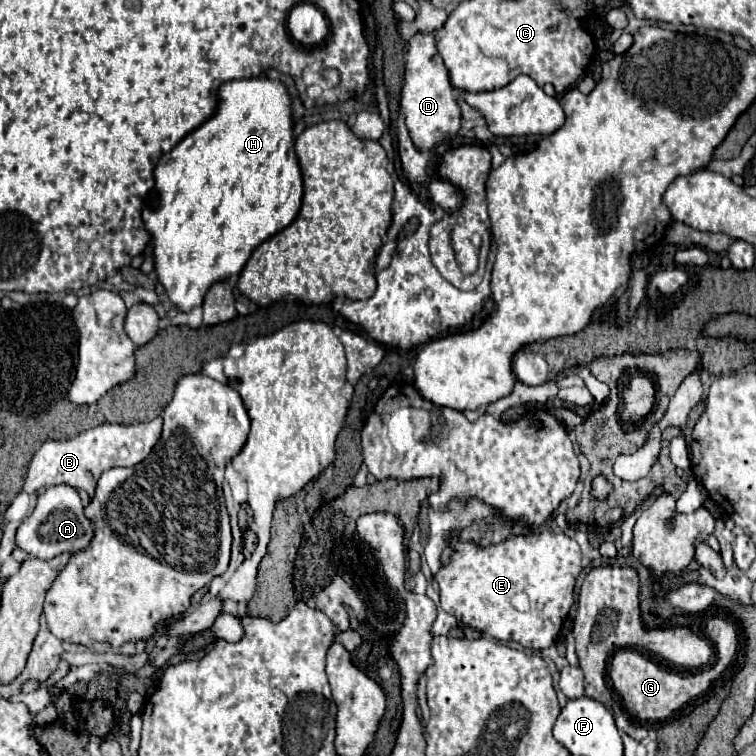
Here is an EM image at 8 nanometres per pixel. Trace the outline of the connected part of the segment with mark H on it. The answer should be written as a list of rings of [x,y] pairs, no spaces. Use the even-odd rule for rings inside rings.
[[[267,76],[225,82],[217,92],[213,116],[159,160],[153,178],[155,186],[145,198],[143,222],[155,242],[155,272],[171,302],[189,312],[203,302],[211,284],[239,274],[253,250],[289,226],[301,208],[303,178],[295,154],[293,100],[287,86]]]

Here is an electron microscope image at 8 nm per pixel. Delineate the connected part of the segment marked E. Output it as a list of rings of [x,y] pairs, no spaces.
[[[537,530],[529,536],[509,536],[491,548],[479,548],[471,542],[453,542],[453,556],[435,580],[441,588],[441,608],[463,624],[501,642],[519,642],[523,648],[549,648],[573,606],[575,580],[581,574],[581,550],[575,540],[563,532]]]

